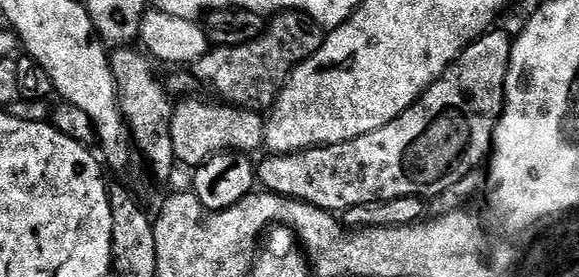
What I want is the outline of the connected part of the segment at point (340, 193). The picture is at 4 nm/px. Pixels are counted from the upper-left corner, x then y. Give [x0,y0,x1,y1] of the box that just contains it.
[255,30,514,213]

